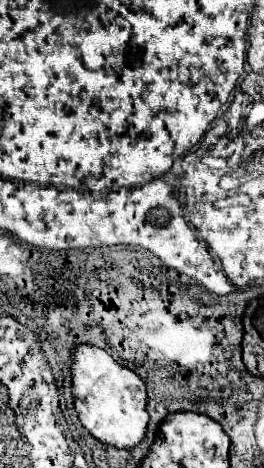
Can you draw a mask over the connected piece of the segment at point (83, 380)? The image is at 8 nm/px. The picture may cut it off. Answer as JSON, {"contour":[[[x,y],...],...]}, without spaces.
{"contour":[[[92,344],[74,346],[72,364],[72,396],[74,410],[82,426],[100,442],[116,448],[134,448],[144,440],[148,426],[146,386],[138,374],[114,362],[106,350]]]}

